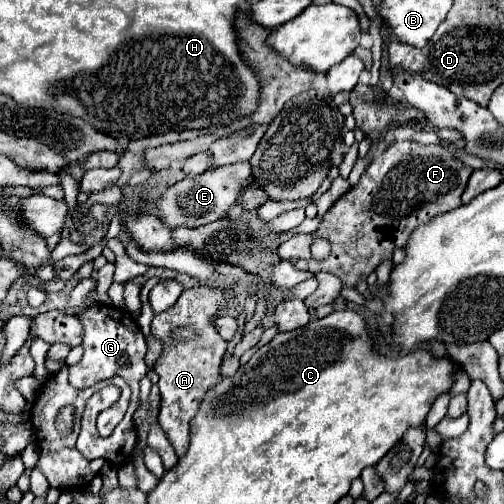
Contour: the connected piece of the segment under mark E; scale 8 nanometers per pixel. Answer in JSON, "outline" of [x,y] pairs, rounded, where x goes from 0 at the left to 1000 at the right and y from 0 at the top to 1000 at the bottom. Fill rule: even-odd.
{"outline":[[[472,321],[472,325],[425,333],[417,341],[405,341],[405,345],[393,345],[393,349],[381,349],[345,365],[341,373],[325,381],[325,389],[313,401],[321,440],[337,452],[345,448],[389,452],[389,448],[405,448],[413,440],[437,437],[456,417],[456,409],[468,405],[492,349],[496,349],[496,325]]]}

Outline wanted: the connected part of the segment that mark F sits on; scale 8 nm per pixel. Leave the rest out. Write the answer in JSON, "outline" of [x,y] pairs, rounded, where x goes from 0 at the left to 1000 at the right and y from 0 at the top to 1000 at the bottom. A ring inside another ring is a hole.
{"outline":[[[817,278],[782,282],[738,317],[714,361],[659,405],[659,413],[639,429],[639,444],[619,464],[587,464],[560,482],[550,502],[558,516],[611,516],[619,544],[651,536],[667,544],[683,567],[702,571],[718,552],[742,540],[754,520],[778,512],[782,492],[802,492],[825,448],[849,440],[865,425],[909,413],[933,345],[937,333],[925,329],[893,294],[829,286]],[[623,472],[655,480],[659,496],[651,512],[619,516]]]}

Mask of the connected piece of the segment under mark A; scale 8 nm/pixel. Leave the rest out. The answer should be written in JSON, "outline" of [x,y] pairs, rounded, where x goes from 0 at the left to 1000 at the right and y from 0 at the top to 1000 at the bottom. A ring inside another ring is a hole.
{"outline":[[[389,567],[365,575],[353,599],[317,623],[306,623],[298,645],[302,667],[321,679],[321,702],[306,722],[306,738],[317,746],[317,782],[321,810],[313,821],[313,841],[321,845],[329,869],[345,885],[353,905],[365,905],[373,893],[373,845],[381,825],[393,817],[393,806],[405,790],[405,778],[437,754],[437,718],[448,698],[448,675],[433,667],[425,635],[440,623],[448,607],[448,571]],[[373,647],[389,659],[381,675],[349,675],[345,655]]]}

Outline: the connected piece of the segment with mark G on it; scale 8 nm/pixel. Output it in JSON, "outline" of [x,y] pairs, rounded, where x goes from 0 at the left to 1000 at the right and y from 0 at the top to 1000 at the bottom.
{"outline":[[[175,548],[175,552],[163,552],[139,575],[139,587],[135,587],[135,615],[143,615],[143,623],[151,623],[167,647],[167,679],[163,679],[167,706],[155,722],[139,726],[139,766],[163,774],[198,754],[242,746],[262,770],[262,798],[258,798],[258,817],[250,833],[250,849],[258,849],[262,821],[274,810],[274,758],[294,734],[288,718],[290,675],[274,643],[258,631],[258,623],[246,611],[226,611],[198,599],[171,599],[183,575],[187,575],[187,556]]]}

